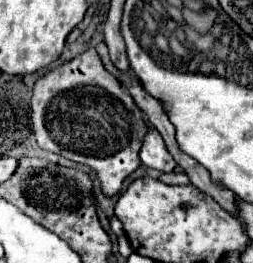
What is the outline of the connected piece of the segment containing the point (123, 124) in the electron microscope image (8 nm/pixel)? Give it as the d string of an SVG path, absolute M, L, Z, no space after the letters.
M94 47L42 75L34 85L30 111L38 145L94 169L100 189L108 197L116 195L124 179L142 165L138 153L148 131L142 111L118 79L106 71Z

